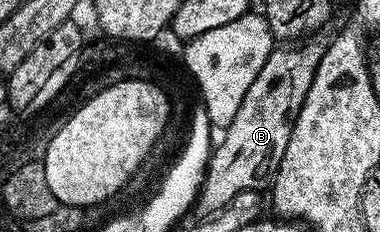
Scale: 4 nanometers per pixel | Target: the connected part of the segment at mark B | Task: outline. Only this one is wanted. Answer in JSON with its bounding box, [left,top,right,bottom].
[197,41,325,215]

